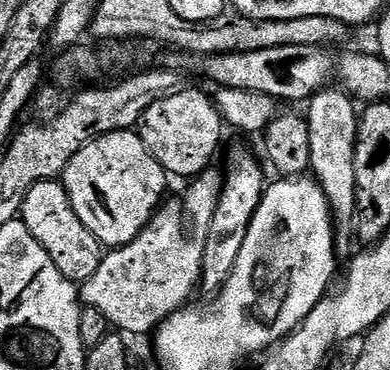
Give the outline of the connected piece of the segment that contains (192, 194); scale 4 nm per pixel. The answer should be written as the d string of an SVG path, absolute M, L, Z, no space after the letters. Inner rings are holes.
M208 168L188 186L191 187L183 194L183 206L179 202L168 201L151 219L146 230L136 236L128 246L108 249L97 272L93 272L93 276L89 276L89 280L85 280L78 287L82 305L97 308L97 312L105 316L108 327L124 335L150 335L158 330L166 318L173 316L192 301L191 293L194 290L196 293L200 285L209 226L213 220L213 212L217 208L217 200L223 191L223 174L215 171L215 168Z

